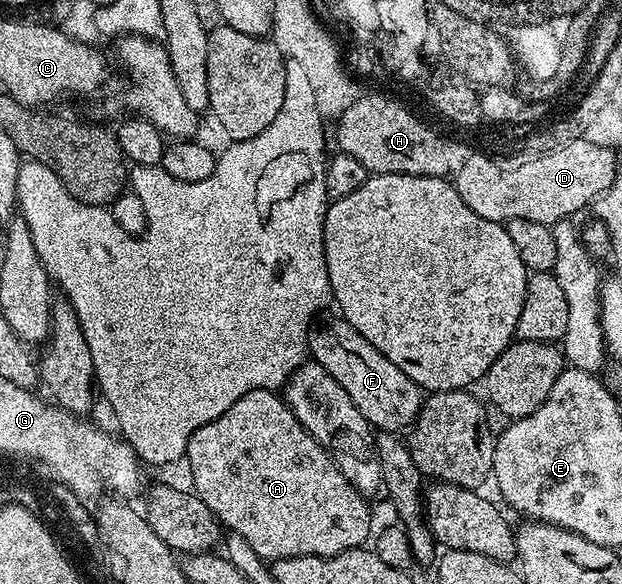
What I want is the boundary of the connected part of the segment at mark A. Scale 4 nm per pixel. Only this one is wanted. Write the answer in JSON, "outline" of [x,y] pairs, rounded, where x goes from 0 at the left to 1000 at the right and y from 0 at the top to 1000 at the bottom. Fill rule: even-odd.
{"outline":[[[402,668],[402,675],[389,675],[363,709],[312,736],[302,759],[301,795],[315,849],[338,866],[367,911],[395,921],[408,947],[426,962],[468,952],[535,952],[593,930],[600,909],[593,858],[555,818],[550,805],[543,805],[532,781],[492,738],[486,723],[473,716],[449,670]]]}

